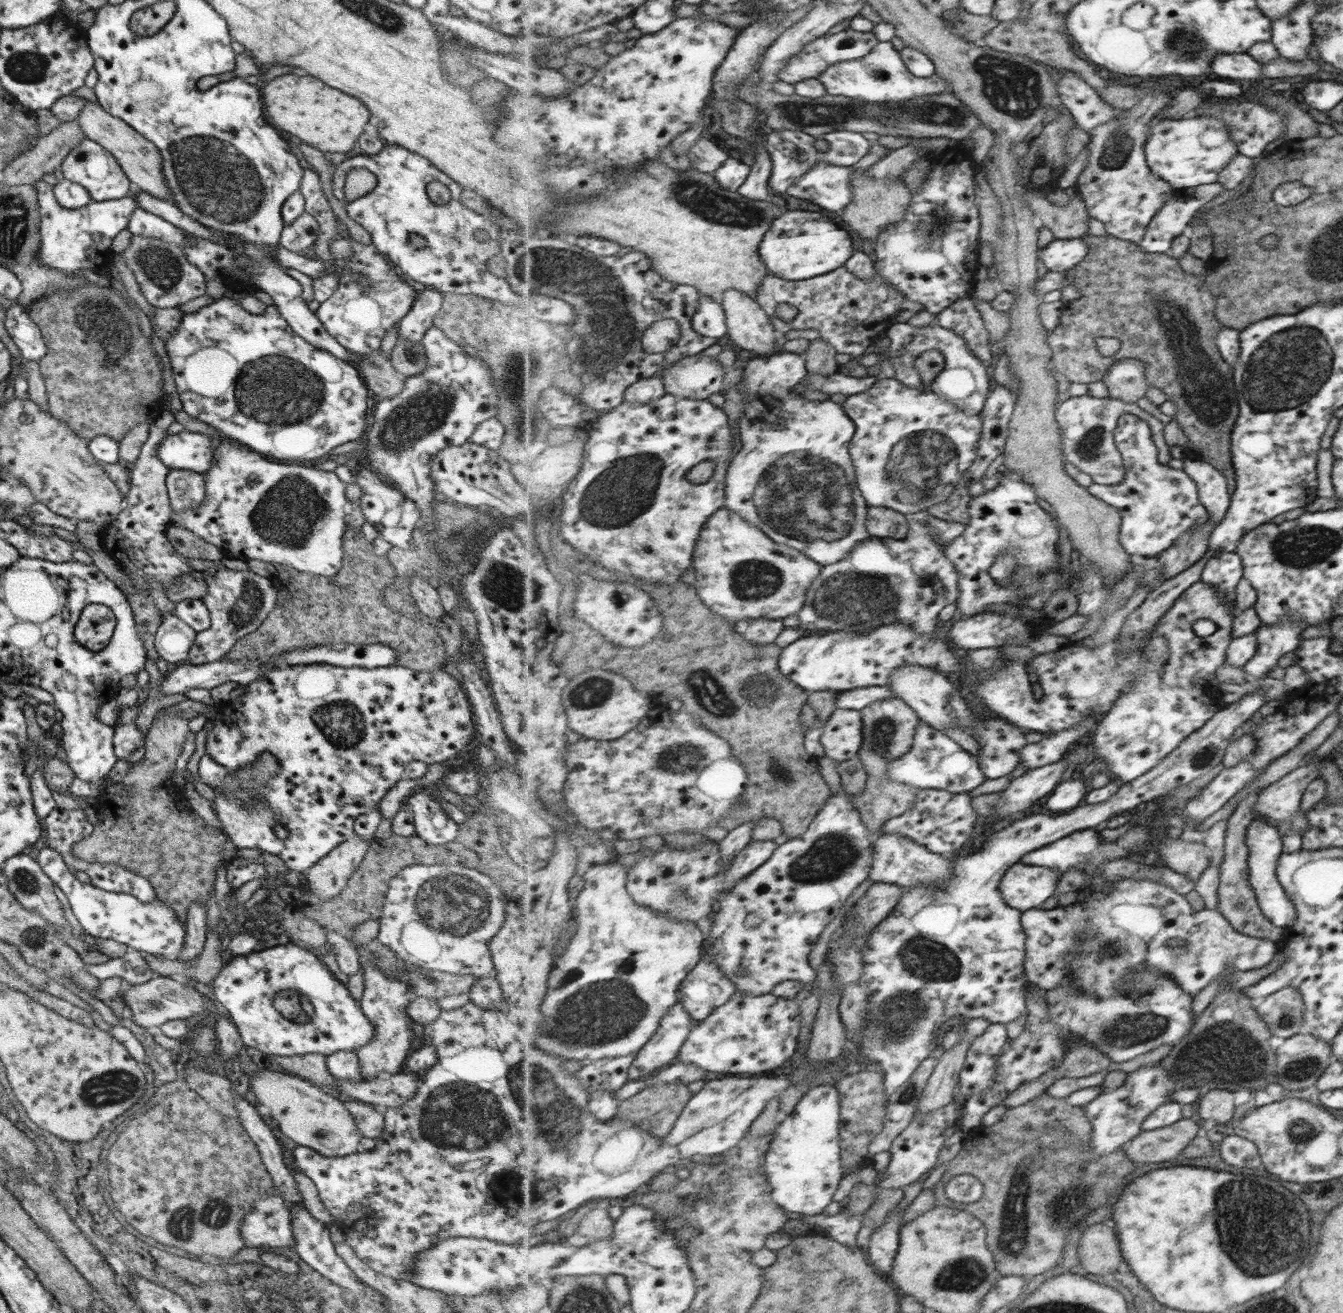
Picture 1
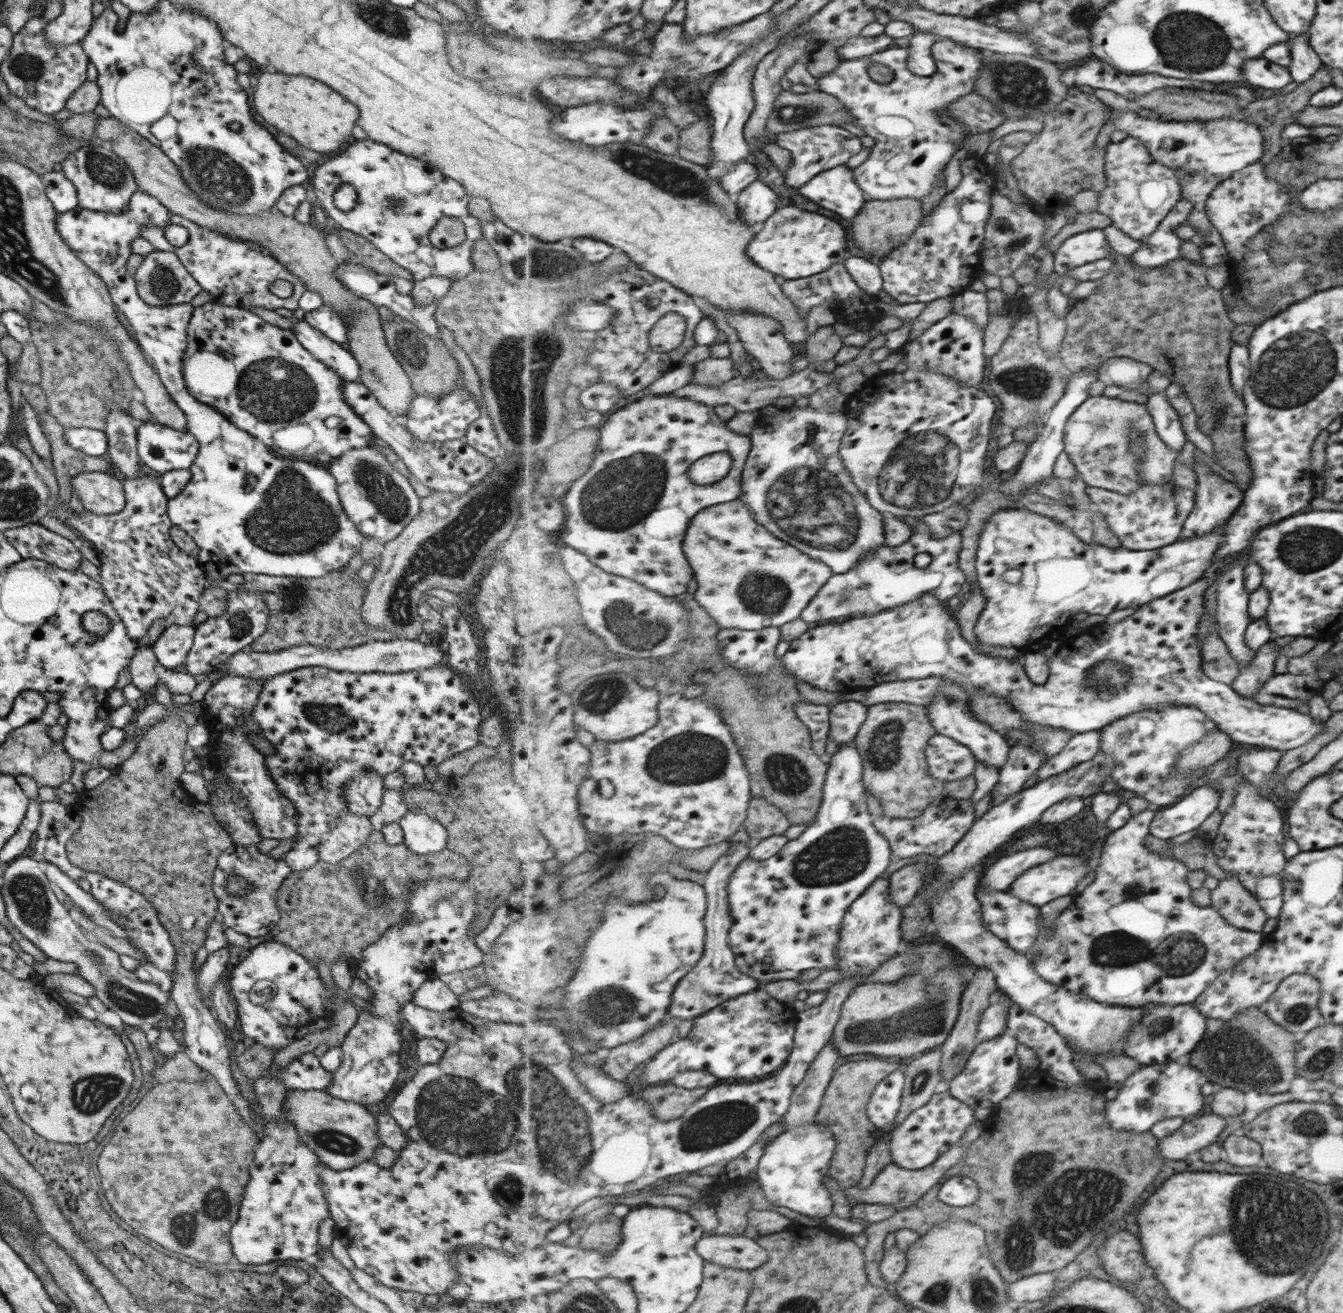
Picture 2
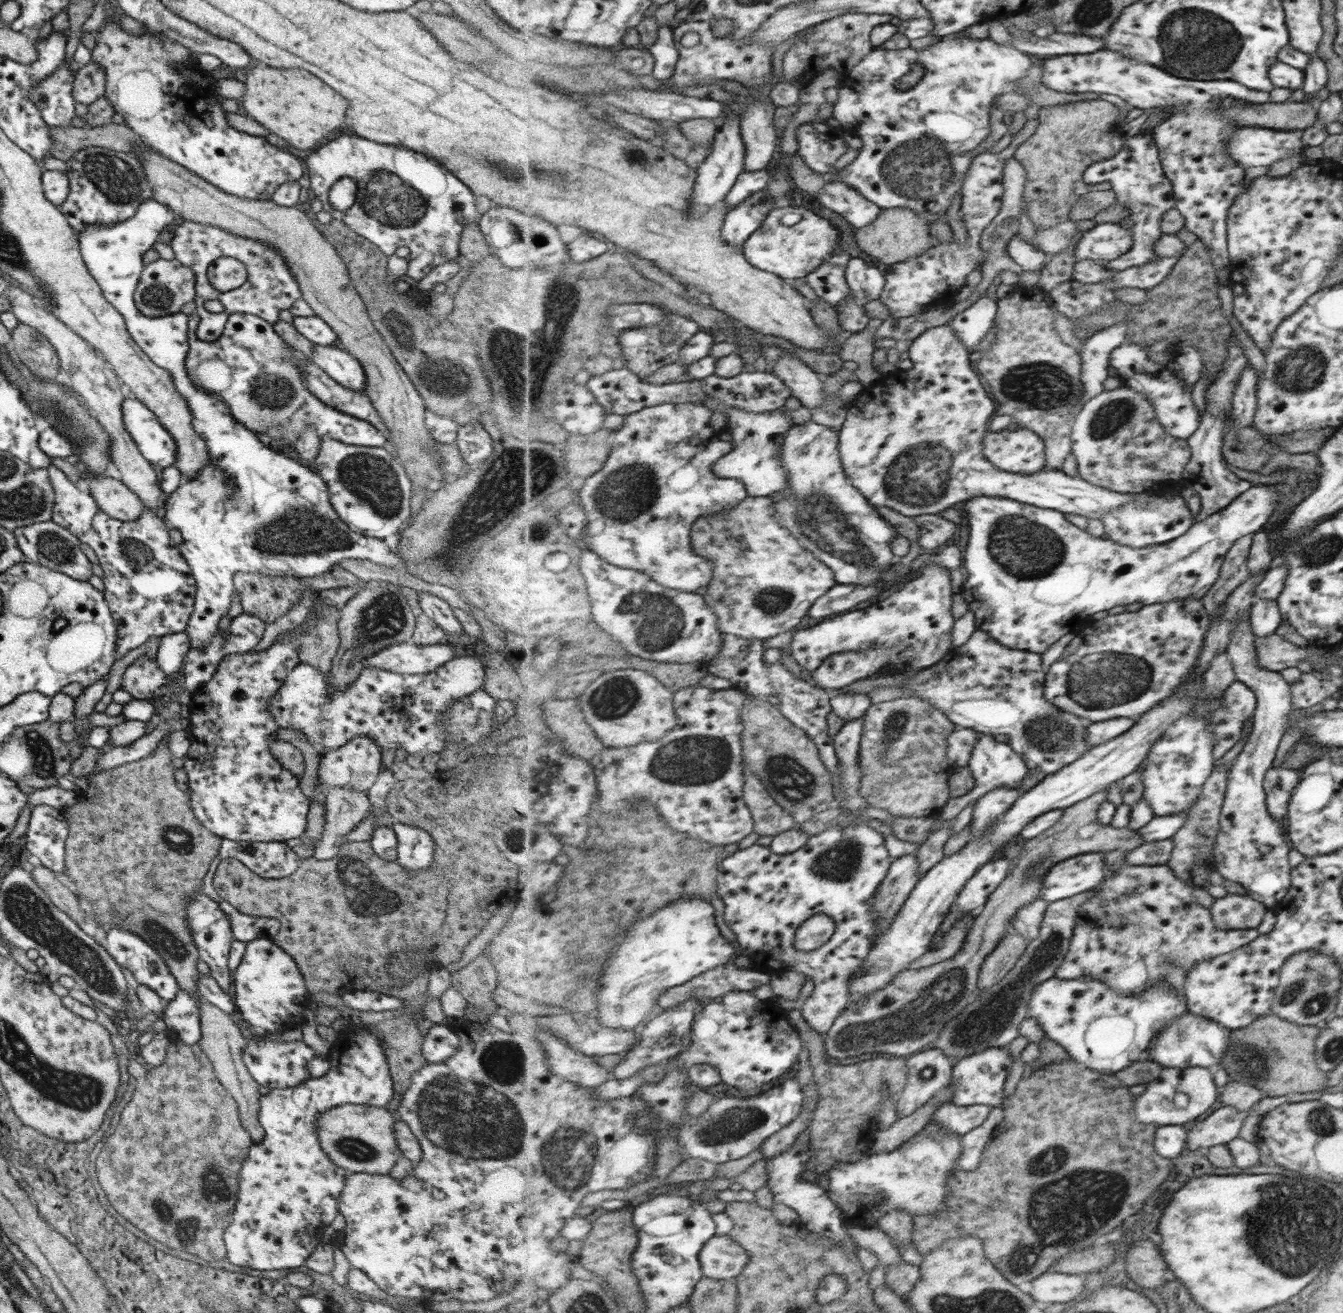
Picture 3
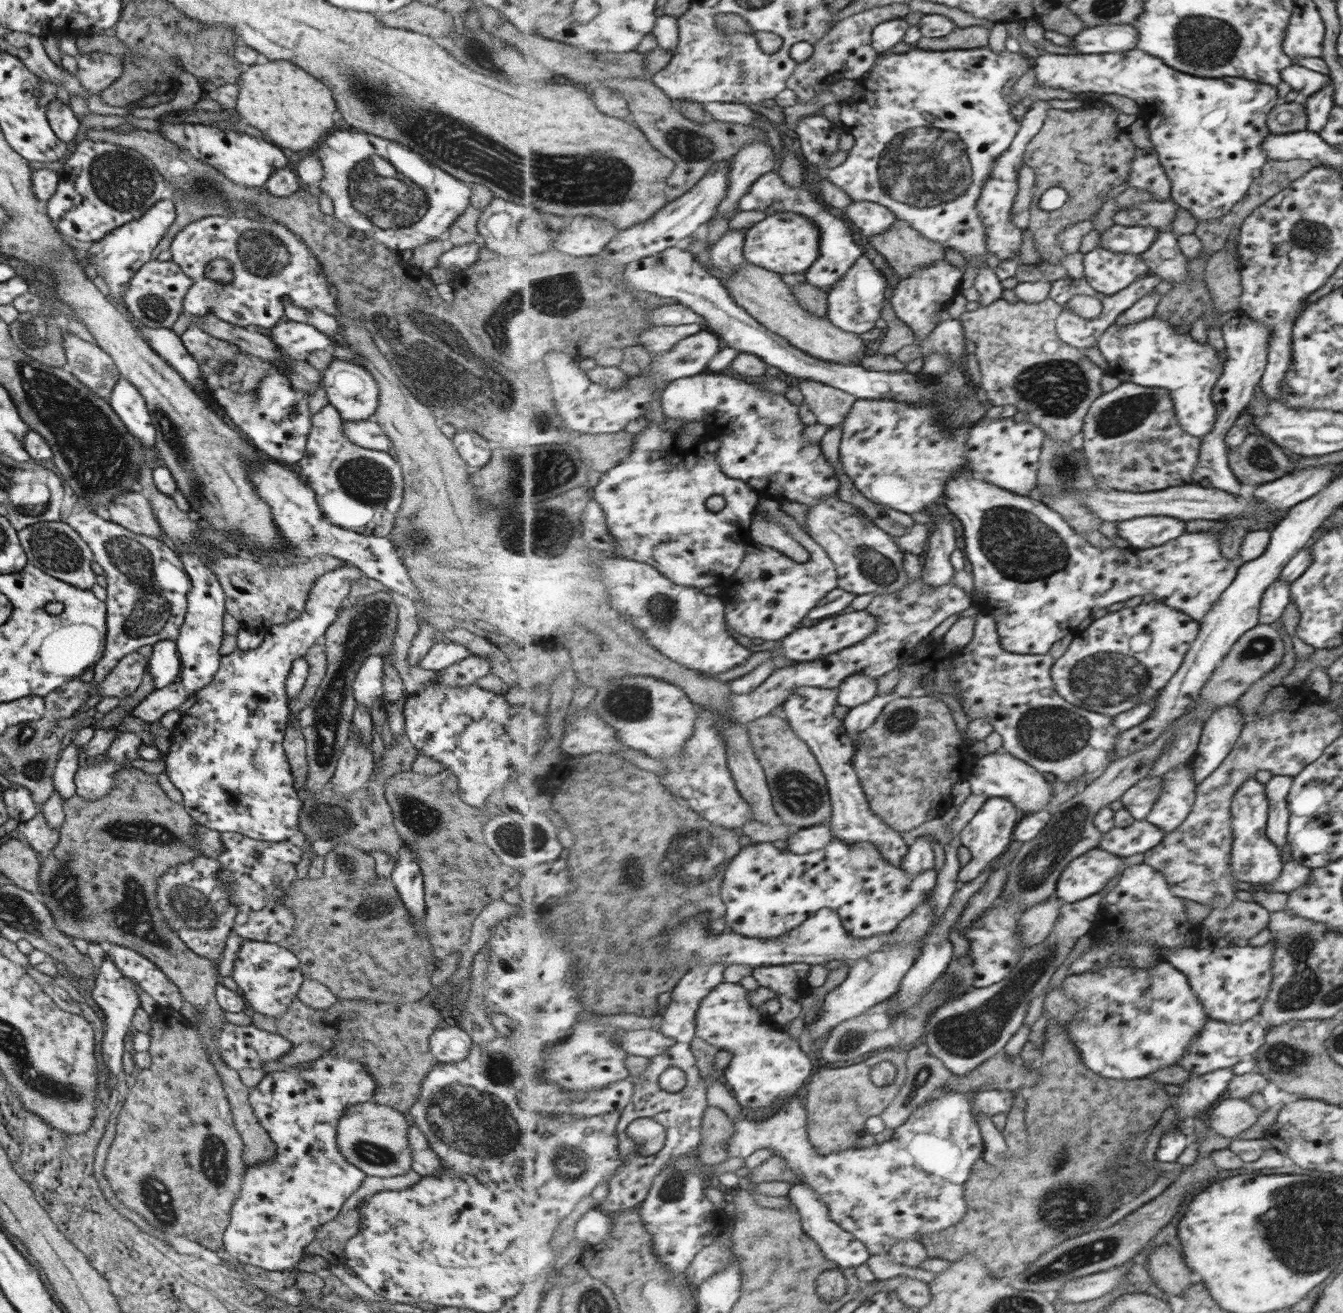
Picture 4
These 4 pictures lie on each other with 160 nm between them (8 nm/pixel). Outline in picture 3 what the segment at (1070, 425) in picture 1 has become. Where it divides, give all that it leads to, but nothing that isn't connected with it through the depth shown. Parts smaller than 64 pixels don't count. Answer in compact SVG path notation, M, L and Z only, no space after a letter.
M1128 385L1122 386L1117 390L1104 391L1099 396L1095 396L1084 405L1084 408L1079 411L1078 417L1075 418L1074 425L1074 445L1072 454L1075 456L1078 464L1078 475L1087 479L1087 482L1097 486L1107 487L1115 492L1123 494L1142 494L1153 493L1159 488L1169 488L1173 486L1173 482L1181 482L1181 478L1185 478L1186 467L1190 462L1190 446L1185 438L1175 438L1166 432L1163 424L1159 423L1158 412L1155 411L1155 404L1151 403L1151 396L1149 392L1139 392L1137 388L1131 388Z

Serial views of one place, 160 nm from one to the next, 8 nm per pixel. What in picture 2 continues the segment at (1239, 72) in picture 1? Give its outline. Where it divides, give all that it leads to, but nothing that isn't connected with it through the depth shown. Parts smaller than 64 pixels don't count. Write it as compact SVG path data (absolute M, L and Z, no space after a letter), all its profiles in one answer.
M1263 56L1245 62L1241 71L1247 85L1256 86L1269 94L1277 92L1292 81L1286 67L1269 62Z

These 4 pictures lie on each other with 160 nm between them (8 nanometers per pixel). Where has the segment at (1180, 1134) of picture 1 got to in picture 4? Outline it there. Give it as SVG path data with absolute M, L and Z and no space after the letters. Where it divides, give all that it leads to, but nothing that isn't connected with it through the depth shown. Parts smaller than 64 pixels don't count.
M1226 1098L1208 1115L1208 1128L1225 1138L1233 1138L1243 1130L1247 1130L1260 1112L1247 1103L1246 1099Z

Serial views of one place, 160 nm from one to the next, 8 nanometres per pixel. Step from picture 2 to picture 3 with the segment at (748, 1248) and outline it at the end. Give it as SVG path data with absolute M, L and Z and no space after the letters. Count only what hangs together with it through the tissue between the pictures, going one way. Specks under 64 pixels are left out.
M715 1235L700 1253L703 1274L716 1279L737 1279L751 1260L751 1253L730 1235Z

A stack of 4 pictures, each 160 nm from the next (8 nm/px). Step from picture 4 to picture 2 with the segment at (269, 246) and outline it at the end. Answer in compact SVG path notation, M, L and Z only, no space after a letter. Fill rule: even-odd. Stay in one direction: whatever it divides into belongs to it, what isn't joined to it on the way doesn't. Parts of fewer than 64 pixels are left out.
M170 214L169 224L183 226L187 230L187 241L182 246L175 247L169 244L163 235L163 227L155 225L143 225L140 228L140 236L153 246L153 248L176 254L179 262L187 269L187 272L197 281L197 284L212 296L215 303L239 308L261 307L262 309L275 310L275 308L287 308L294 311L298 308L299 297L306 292L305 285L287 270L283 264L277 262L269 254L263 254L259 250L251 249L243 241L233 242L217 232L197 226L186 218ZM273 281L287 281L292 286L292 293L287 298L277 298L268 289Z

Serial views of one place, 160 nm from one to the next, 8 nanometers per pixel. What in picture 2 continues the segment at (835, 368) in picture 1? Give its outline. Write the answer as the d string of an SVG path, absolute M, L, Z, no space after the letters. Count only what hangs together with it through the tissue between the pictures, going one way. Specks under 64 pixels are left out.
M832 324L819 328L810 335L805 344L807 356L815 365L821 361L834 360L844 347L843 338L835 332Z

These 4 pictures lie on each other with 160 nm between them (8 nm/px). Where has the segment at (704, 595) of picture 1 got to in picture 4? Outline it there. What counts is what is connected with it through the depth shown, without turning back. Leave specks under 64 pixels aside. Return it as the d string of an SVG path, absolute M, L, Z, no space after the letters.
M762 495L756 509L762 510L762 514L773 523L787 527L789 535L810 552L809 560L797 562L772 546L752 540L749 542L750 550L745 561L738 568L737 574L722 585L724 591L718 596L726 606L726 622L734 631L748 638L776 641L789 637L805 624L803 620L806 620L811 610L832 590L838 588L839 573L834 559L827 551L805 530L801 530L793 516L781 510L779 499Z

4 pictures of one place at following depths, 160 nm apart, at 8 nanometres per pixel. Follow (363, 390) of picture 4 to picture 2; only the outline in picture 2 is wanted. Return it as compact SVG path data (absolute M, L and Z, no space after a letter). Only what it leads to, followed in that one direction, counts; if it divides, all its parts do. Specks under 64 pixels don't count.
M290 318L290 330L305 350L308 350L320 363L337 373L343 382L359 382L360 367L352 354L339 343L329 340L316 328L305 321Z

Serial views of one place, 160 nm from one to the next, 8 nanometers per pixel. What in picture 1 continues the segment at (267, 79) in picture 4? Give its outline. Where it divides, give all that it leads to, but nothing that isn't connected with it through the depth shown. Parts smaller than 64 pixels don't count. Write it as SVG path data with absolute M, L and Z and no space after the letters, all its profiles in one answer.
M279 76L261 90L261 98L271 124L297 136L309 146L315 146L321 152L345 153L351 150L369 118L367 108L359 100L329 88L311 76Z

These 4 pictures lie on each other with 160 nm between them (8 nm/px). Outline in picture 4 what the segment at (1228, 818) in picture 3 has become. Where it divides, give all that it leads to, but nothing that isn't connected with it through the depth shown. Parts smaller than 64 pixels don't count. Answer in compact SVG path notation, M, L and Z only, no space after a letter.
M1249 777L1243 782L1243 790L1239 790L1239 798L1235 798L1235 810L1230 810L1230 814L1235 814L1235 854L1231 854L1231 863L1239 884L1271 885L1282 873L1279 850L1265 834L1267 809L1264 784Z

